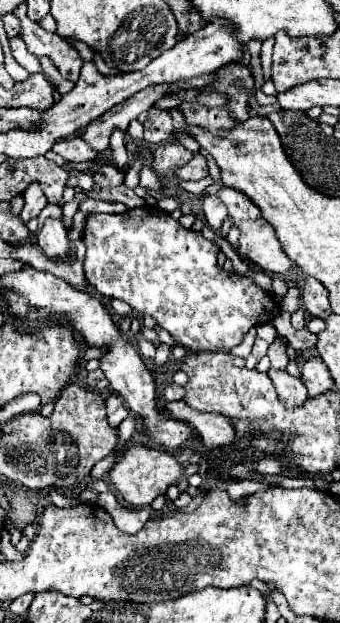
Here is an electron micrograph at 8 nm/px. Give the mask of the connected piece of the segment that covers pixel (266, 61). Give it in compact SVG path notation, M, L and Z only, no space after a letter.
M269 37L263 41L261 48L261 65L263 67L264 80L271 79L272 53L275 44L275 38Z

